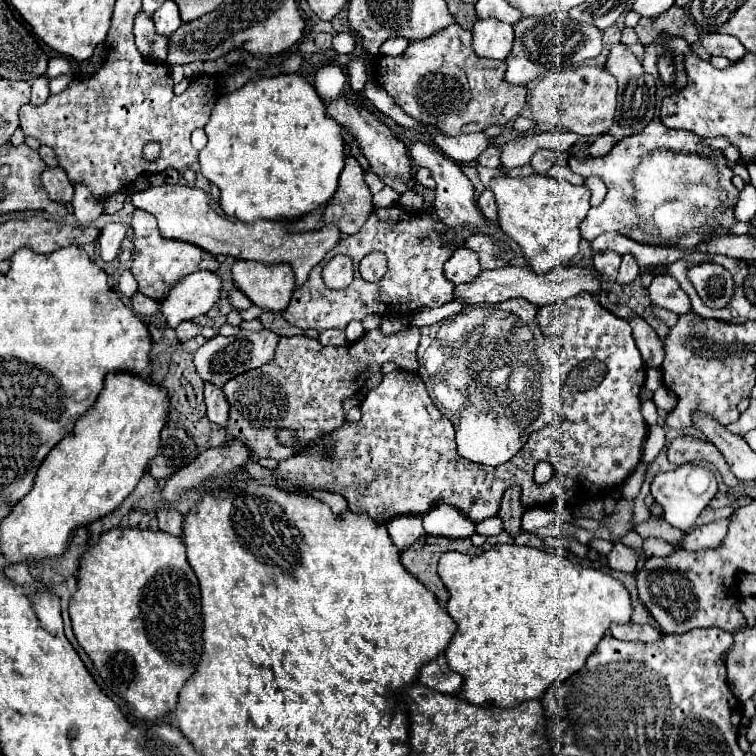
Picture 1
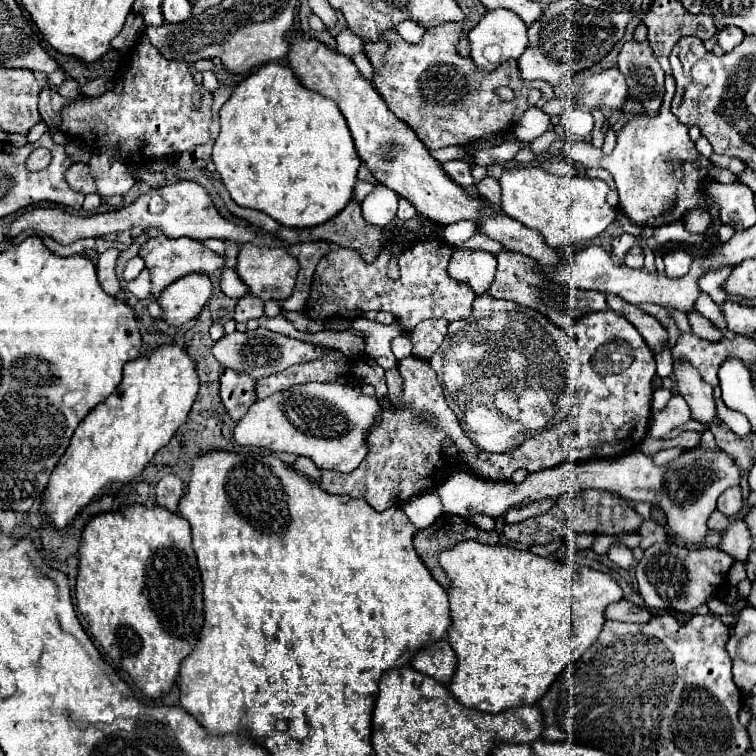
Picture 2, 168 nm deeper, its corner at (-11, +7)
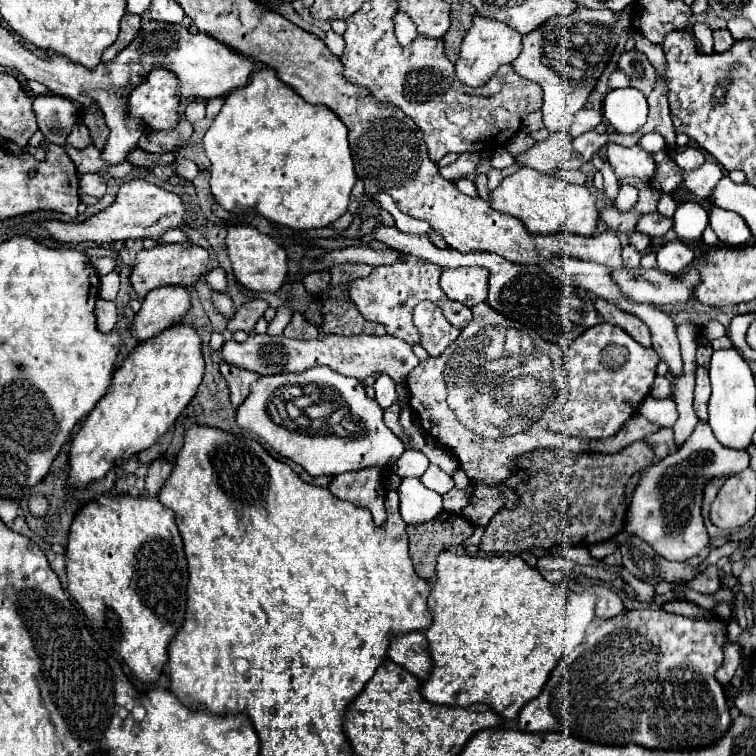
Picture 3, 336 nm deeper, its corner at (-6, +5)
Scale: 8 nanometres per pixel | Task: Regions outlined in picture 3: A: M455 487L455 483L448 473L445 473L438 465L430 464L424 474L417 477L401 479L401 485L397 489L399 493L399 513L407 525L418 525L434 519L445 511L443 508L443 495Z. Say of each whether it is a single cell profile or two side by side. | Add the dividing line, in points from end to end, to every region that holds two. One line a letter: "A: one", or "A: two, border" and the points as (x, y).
A: two, border (419, 477), (419, 480), (425, 486), (442, 496)

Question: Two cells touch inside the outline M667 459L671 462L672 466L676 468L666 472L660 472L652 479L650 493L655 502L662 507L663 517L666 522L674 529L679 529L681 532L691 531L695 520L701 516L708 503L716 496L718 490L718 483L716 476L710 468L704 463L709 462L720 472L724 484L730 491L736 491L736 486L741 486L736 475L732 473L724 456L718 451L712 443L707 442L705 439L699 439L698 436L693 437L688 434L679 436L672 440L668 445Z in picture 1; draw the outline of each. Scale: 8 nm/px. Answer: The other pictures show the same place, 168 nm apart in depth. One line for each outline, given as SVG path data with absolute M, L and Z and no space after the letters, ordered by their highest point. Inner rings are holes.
M688 434L679 436L672 440L668 445L667 459L672 466L684 465L686 463L707 463L709 462L720 472L724 484L730 491L736 491L736 486L741 486L736 475L732 473L724 456L718 451L712 443L705 439L699 439Z
M686 463L677 465L674 470L660 472L652 479L651 484L649 494L662 507L666 522L684 533L691 531L695 520L719 491L714 472L701 463Z

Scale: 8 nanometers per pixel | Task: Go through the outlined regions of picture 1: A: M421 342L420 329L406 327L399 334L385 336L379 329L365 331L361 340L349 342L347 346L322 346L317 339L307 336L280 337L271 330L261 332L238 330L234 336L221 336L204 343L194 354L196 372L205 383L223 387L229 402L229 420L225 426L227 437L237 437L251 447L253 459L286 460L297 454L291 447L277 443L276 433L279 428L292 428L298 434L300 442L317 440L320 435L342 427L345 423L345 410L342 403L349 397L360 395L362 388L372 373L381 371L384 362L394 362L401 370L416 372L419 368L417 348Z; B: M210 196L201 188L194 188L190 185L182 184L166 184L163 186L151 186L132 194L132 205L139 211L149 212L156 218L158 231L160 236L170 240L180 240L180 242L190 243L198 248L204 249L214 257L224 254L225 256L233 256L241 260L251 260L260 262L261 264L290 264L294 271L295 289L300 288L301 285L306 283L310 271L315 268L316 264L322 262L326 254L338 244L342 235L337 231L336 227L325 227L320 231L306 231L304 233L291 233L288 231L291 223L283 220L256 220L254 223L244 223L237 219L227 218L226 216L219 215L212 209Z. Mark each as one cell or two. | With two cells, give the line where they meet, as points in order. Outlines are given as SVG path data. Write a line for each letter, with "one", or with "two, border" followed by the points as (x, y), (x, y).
A: two, border (281, 337), (270, 361), (236, 375), (222, 386)
B: one

